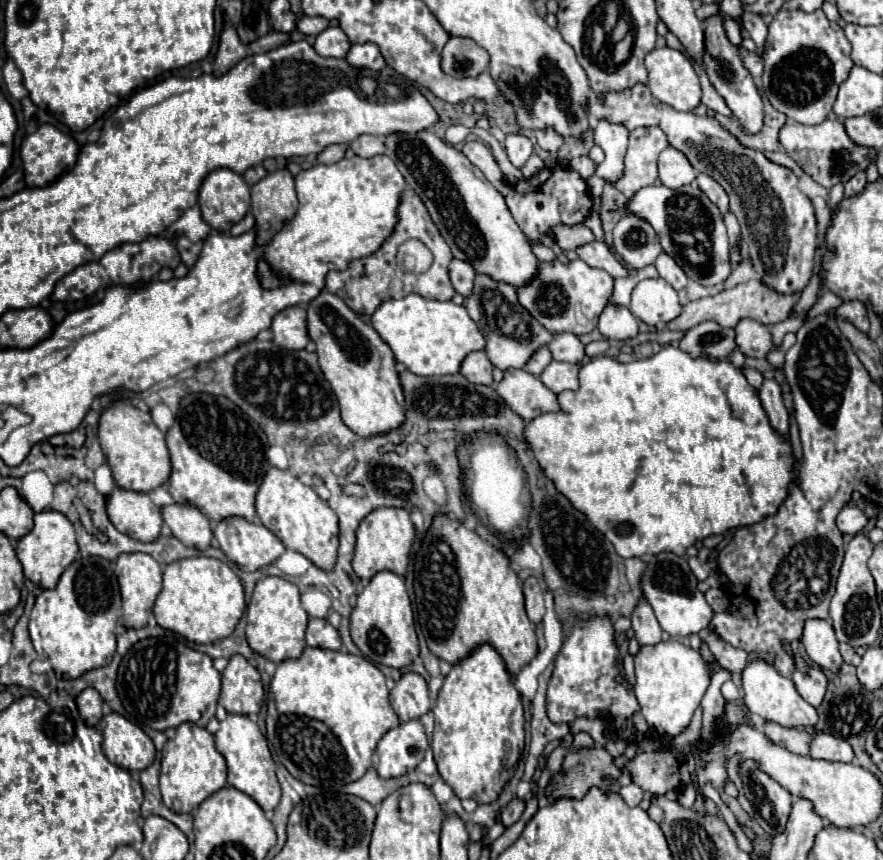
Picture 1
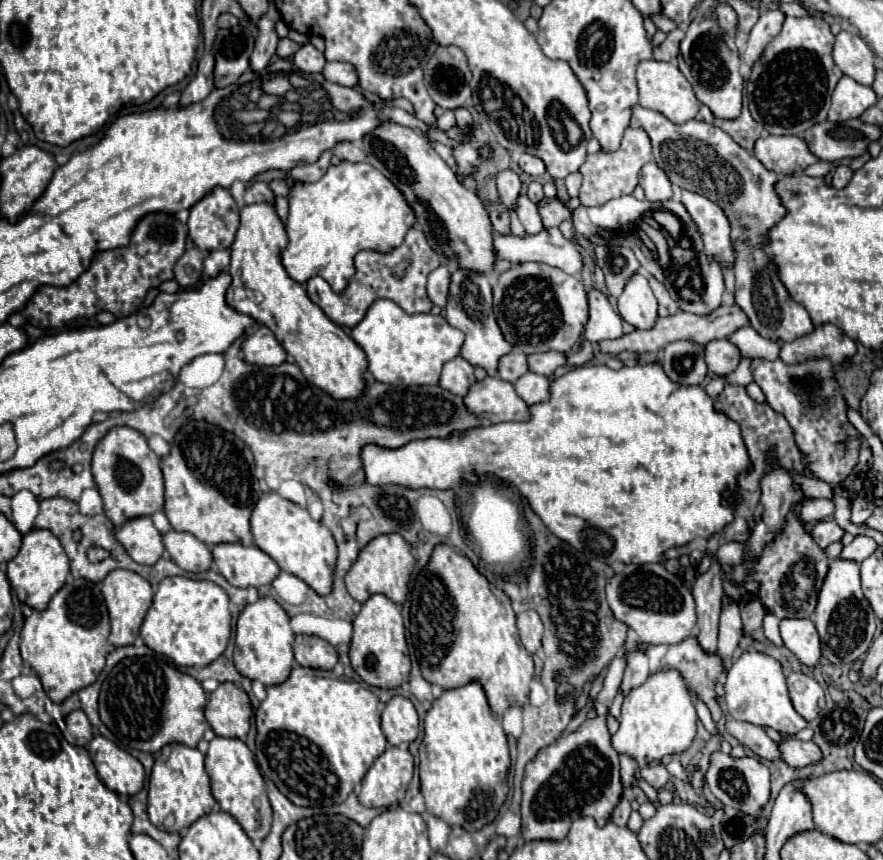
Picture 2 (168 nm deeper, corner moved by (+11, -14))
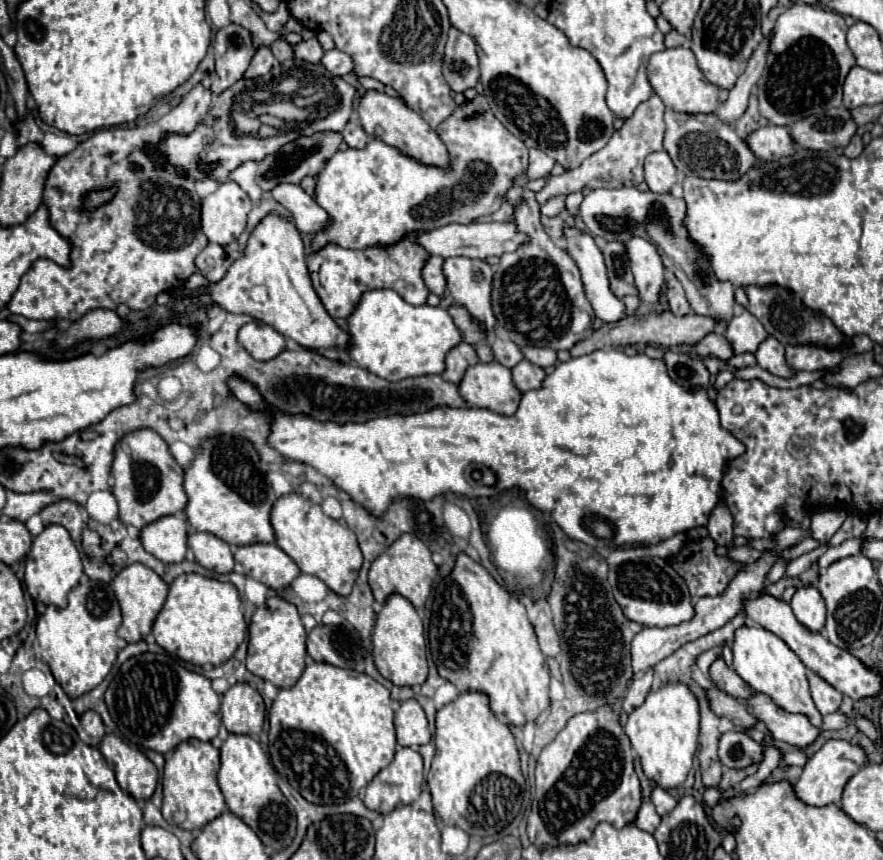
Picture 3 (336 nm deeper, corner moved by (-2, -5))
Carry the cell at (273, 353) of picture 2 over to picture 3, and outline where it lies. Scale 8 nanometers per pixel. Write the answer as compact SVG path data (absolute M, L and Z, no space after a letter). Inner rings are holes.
M246 323L238 331L238 341L258 361L274 359L284 349L284 337L266 323Z

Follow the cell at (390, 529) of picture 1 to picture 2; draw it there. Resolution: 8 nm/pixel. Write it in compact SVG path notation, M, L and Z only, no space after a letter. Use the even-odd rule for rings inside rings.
M395 532L381 534L373 538L365 548L361 548L357 560L353 562L353 566L345 576L345 586L357 602L365 602L365 598L379 592L379 594L385 594L389 600L401 604L407 594L407 582L409 582L413 564L415 564L415 558L411 556L409 546L401 534L395 534Z

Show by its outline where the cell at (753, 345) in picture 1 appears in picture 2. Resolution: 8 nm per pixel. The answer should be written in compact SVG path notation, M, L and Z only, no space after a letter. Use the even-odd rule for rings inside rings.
M727 338L713 340L713 342L709 342L705 346L705 360L709 362L709 370L713 374L727 376L727 374L731 374L739 366L741 352Z

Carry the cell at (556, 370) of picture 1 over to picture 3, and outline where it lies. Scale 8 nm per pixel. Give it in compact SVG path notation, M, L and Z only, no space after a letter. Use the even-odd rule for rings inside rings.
M522 359L518 365L514 365L512 369L512 381L516 385L518 391L530 391L530 389L538 389L538 385L542 383L542 377L546 375L542 367Z

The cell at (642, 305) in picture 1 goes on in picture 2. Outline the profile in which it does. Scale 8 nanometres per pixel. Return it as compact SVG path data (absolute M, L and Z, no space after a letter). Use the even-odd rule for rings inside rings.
M637 272L625 286L623 294L619 296L619 314L625 322L639 330L649 330L655 326L657 314L657 300L647 284L647 278Z

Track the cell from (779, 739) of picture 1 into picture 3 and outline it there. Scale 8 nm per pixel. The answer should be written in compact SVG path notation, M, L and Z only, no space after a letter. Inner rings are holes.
M710 687L706 689L706 697L710 701L710 709L718 715L718 717L726 717L730 719L736 727L742 727L742 729L748 729L756 723L756 717L746 709L746 705L726 693L722 693L720 689L716 687Z

